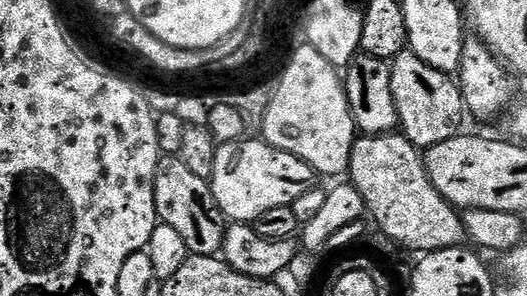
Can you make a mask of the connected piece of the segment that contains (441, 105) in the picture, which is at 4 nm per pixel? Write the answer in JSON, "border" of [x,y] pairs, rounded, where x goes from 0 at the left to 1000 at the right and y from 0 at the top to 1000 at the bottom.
{"border":[[[774,162],[742,203],[742,324],[750,324],[759,449],[786,493],[812,500],[841,486],[841,473],[877,449],[886,375],[873,287],[854,253],[818,230],[818,216],[803,216]]]}

